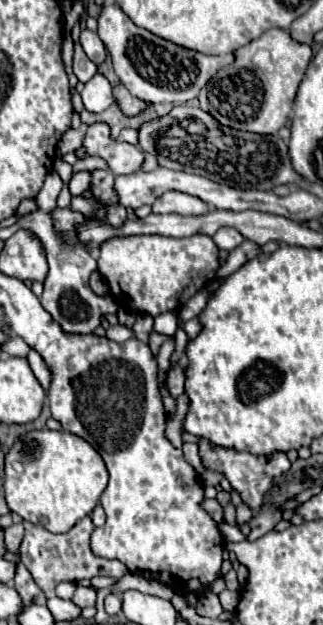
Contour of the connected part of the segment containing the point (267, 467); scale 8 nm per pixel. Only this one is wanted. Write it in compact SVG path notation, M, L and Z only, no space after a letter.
M197 437L197 439L199 439L197 445L199 445L199 457L201 457L203 467L209 469L209 471L223 473L227 477L227 481L231 483L231 489L241 495L241 501L249 509L259 509L265 493L273 487L275 479L291 469L291 461L281 451L273 451L269 455L251 455L251 453L245 453L245 451L235 451L235 449L229 449L229 447L215 445L205 437Z

